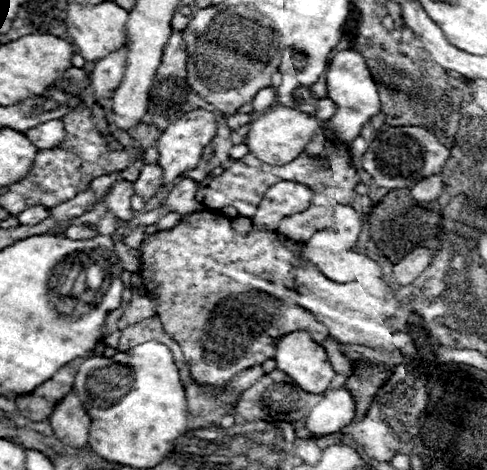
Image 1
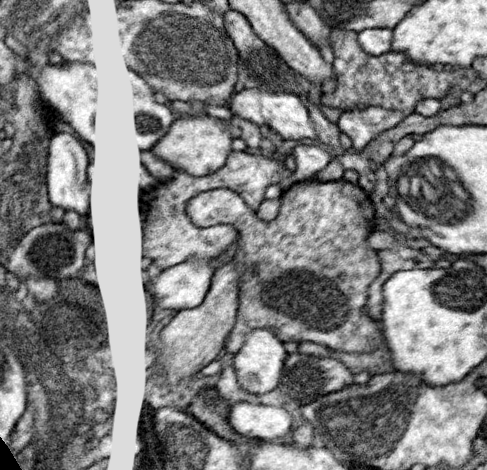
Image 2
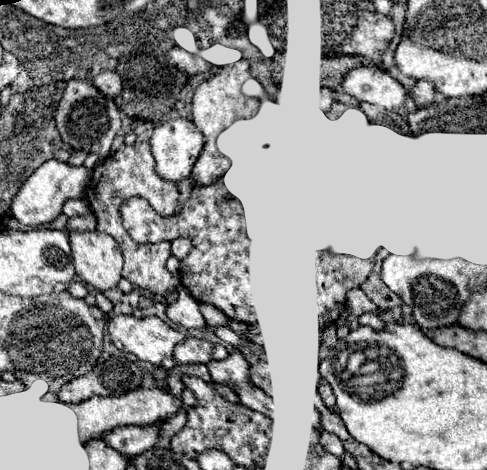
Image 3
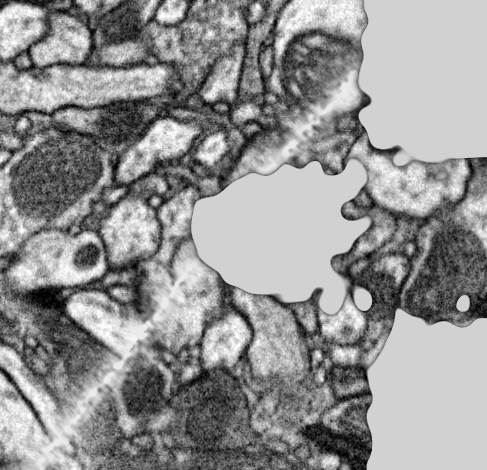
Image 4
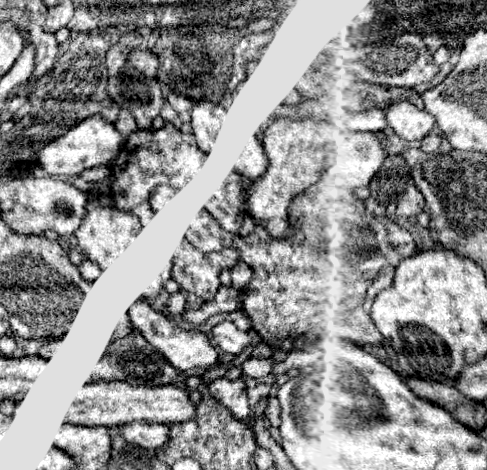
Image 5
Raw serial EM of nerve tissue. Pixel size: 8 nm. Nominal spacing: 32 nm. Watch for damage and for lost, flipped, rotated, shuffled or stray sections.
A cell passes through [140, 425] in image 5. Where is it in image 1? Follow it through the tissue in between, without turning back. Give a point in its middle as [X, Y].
[107, 73]

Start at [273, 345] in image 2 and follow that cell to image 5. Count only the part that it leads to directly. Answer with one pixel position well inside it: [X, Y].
[357, 159]

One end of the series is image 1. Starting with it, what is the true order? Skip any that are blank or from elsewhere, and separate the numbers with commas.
1, 3, 2, 4, 5

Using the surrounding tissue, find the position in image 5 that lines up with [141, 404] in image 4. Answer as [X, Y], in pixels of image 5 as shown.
[131, 75]

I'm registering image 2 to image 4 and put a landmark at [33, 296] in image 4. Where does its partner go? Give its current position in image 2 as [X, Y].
[48, 105]

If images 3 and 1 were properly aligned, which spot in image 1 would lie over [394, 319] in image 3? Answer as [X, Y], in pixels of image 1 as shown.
[108, 335]

